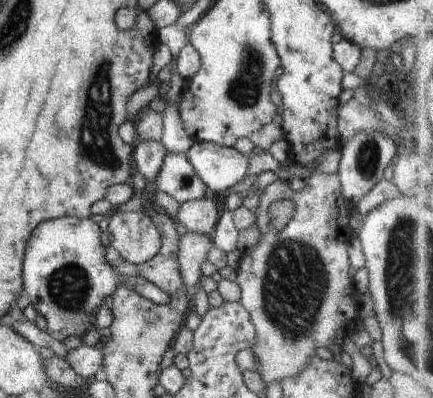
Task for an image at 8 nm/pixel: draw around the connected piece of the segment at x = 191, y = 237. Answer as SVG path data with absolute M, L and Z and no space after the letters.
M187 232L179 237L179 270L186 286L196 285L202 275L201 265L207 261L209 251L214 247L211 237Z

